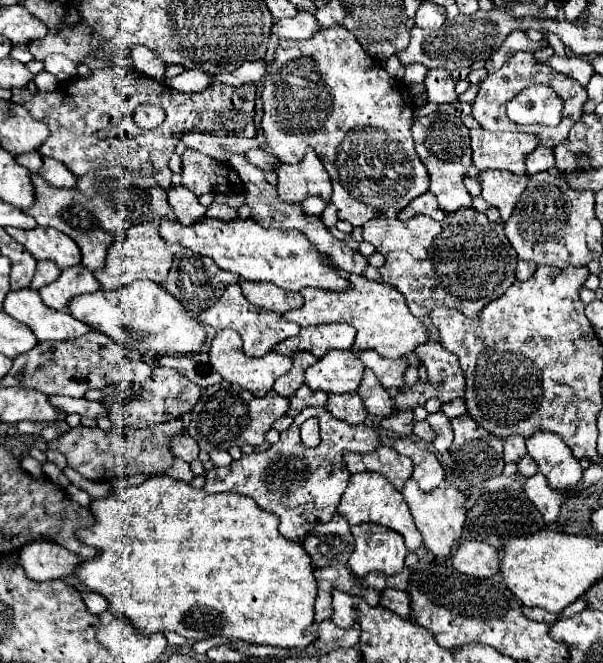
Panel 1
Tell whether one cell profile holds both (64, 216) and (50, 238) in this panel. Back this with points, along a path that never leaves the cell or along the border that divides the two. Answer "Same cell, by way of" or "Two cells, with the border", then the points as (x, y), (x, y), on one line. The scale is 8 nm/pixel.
Two cells, with the border (38, 226), (55, 228), (55, 230), (64, 232), (69, 238), (72, 238), (79, 247), (80, 255), (82, 255), (81, 263)

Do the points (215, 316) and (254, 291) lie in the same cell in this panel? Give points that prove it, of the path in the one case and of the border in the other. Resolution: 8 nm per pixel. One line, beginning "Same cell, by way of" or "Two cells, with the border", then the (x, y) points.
Two cells, with the border (238, 282), (245, 298), (250, 303), (265, 310), (284, 315)

